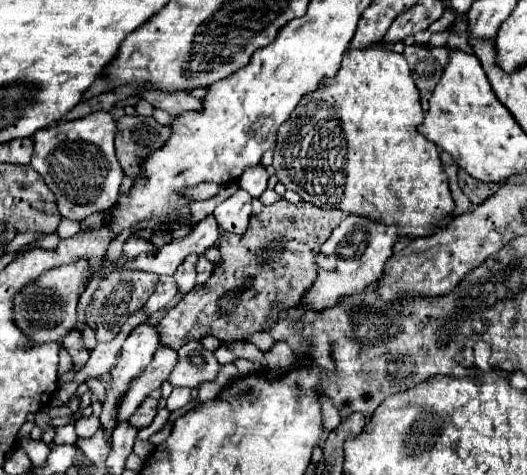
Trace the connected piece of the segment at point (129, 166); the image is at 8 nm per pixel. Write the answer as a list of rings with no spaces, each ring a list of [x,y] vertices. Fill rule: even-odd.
[[[123,115],[117,121],[115,135],[115,151],[123,171],[135,179],[139,173],[139,161],[151,153],[151,149],[159,149],[163,141],[167,141],[169,129],[159,125],[153,117],[141,115]]]

